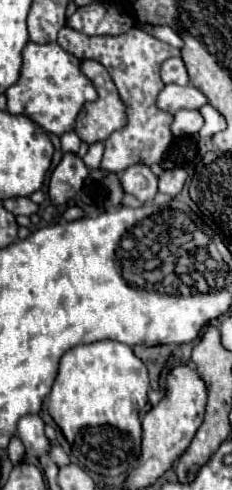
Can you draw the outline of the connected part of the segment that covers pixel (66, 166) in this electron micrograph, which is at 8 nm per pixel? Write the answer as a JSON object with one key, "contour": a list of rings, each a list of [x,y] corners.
{"contour":[[[65,153],[61,163],[55,167],[49,179],[49,197],[53,205],[63,205],[71,199],[81,187],[87,177],[89,169],[83,159],[75,153]]]}

